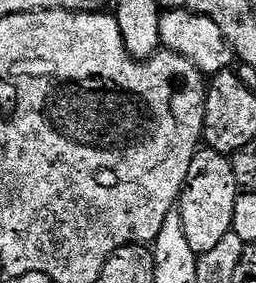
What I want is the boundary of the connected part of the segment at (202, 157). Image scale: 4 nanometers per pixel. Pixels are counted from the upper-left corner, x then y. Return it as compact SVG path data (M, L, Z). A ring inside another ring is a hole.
M206 146L200 147L189 166L187 184L179 195L177 205L185 239L196 254L213 250L213 246L217 246L217 242L221 242L225 234L232 232L233 206L237 206L240 191L237 178L233 174L231 156L215 152Z

